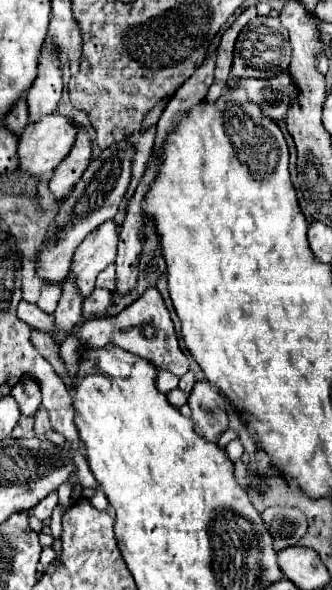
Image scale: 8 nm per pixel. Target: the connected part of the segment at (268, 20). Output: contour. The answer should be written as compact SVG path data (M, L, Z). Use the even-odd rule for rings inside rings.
M256 16L242 28L236 38L232 74L238 78L272 78L288 68L290 54L292 50L288 42L288 32L280 24L280 20L272 16Z

